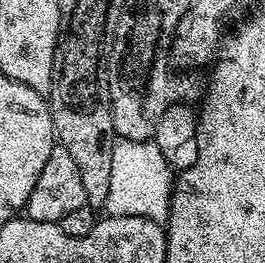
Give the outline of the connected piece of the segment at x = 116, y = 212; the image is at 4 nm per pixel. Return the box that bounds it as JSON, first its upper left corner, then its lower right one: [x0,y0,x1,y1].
[104,138,174,223]

